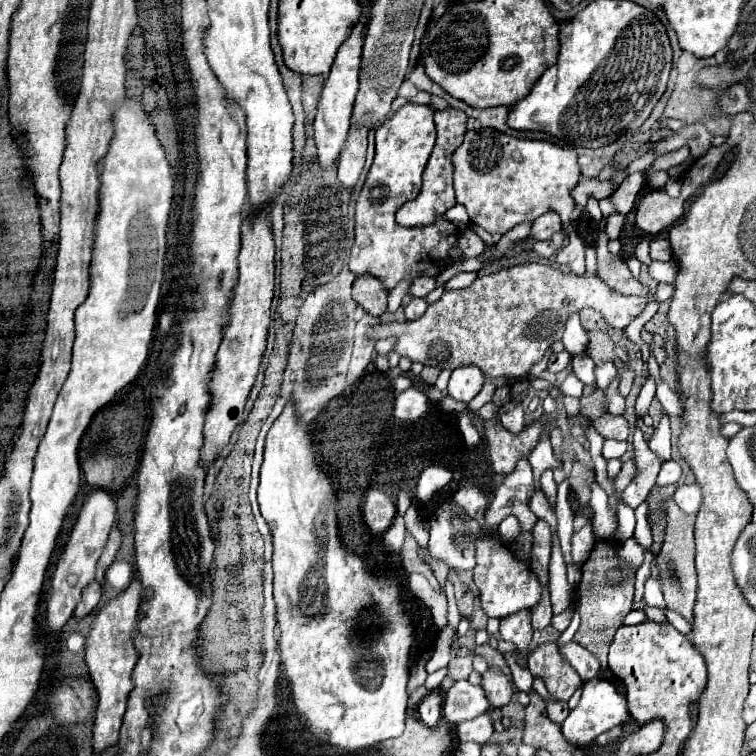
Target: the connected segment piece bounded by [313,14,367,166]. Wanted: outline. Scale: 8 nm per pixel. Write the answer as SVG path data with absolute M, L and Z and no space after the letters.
M363 14L363 18L359 20L359 24L353 28L351 36L345 40L345 44L339 48L335 62L331 66L331 72L327 76L327 82L321 90L319 96L319 106L317 106L317 116L313 122L315 128L315 144L317 144L317 160L319 166L331 166L339 160L339 154L345 146L347 140L347 132L349 132L349 118L351 118L351 110L353 110L353 102L355 102L355 94L359 88L357 76L359 76L359 62L361 62L361 44L363 44L363 36L359 36L359 32L363 32L363 24L367 24L367 14Z

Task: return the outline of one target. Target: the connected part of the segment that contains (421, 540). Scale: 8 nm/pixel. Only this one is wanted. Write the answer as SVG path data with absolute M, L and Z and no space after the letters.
M411 504L408 508L404 515L404 520L408 532L416 539L423 551L426 551L428 548L429 535L427 535L427 531L414 504Z

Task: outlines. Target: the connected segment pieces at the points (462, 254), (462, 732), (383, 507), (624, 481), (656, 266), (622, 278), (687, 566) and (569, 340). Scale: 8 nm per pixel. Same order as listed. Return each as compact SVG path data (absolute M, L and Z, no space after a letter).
M469 228L459 230L459 240L455 250L451 250L449 258L469 258L469 256L479 256L483 252L483 240L471 232Z
M481 714L473 720L463 720L463 722L455 724L455 734L457 734L459 742L485 744L489 740L489 736L493 734L491 718L487 714Z
M367 490L363 502L363 518L373 534L383 534L395 518L395 504L381 490Z
M631 458L631 460L627 460L627 462L623 464L621 472L617 474L617 478L615 478L615 490L623 492L623 490L635 480L635 474L637 474L637 468L635 468L635 460Z
M653 261L653 264L649 266L649 274L652 278L655 278L657 282L667 282L667 284L673 284L675 276L677 276L677 268L675 264L669 261Z
M601 232L599 242L597 242L597 276L609 284L613 290L625 294L625 296L639 296L639 298L653 298L649 288L645 284L641 284L639 280L633 278L633 274L629 272L627 264L623 262L621 256L613 256L607 250L607 234Z
M673 498L663 502L663 512L665 512L665 536L661 550L657 552L655 560L661 570L659 574L659 584L665 594L667 606L681 614L685 620L693 618L693 604L695 604L695 588L697 588L697 574L695 574L695 542L693 542L693 524L695 516L687 516L679 510Z
M575 312L567 319L565 330L562 336L564 350L572 356L579 355L586 350L588 336L580 330L579 313Z

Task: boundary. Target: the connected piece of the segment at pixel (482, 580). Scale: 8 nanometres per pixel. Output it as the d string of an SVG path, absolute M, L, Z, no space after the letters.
M481 536L477 540L477 564L473 568L473 582L479 592L481 608L491 618L505 618L523 608L531 610L543 596L543 582L529 564L517 560L515 552L499 536Z

